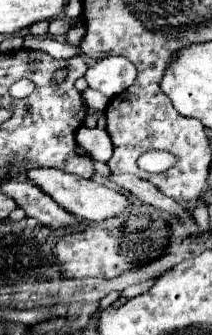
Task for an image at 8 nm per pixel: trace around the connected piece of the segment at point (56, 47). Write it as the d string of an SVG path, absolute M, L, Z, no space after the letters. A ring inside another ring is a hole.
M26 37L24 49L40 49L40 51L50 53L56 59L68 59L68 57L78 55L78 47L70 47L48 37Z

